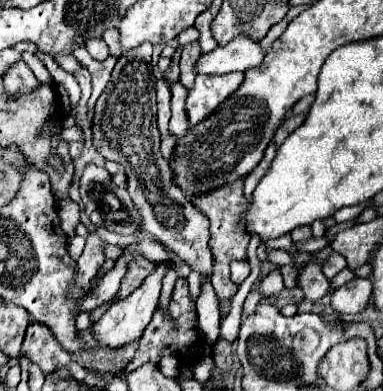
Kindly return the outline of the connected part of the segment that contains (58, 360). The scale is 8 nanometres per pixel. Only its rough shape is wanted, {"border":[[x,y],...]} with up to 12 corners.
{"border":[[28,325],[20,355],[44,375],[70,363],[46,325]]}

